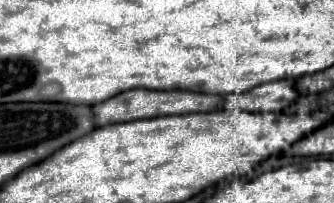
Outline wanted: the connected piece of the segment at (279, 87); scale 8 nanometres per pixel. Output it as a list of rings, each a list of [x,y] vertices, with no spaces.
[[[292,80],[270,82],[256,86],[242,94],[226,96],[226,102],[218,110],[246,110],[246,112],[280,112],[298,98]]]

